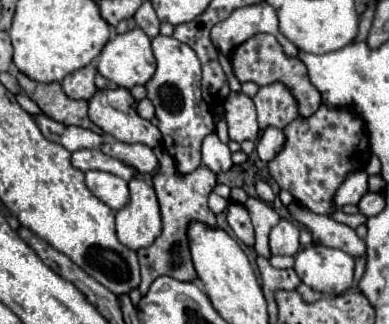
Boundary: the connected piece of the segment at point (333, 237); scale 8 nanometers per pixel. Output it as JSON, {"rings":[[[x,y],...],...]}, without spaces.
{"rings":[[[293,201],[289,205],[289,213],[293,215],[293,219],[301,221],[311,231],[311,235],[317,243],[341,249],[341,251],[349,253],[351,257],[363,257],[365,255],[365,251],[367,251],[365,241],[357,237],[355,229],[351,229],[343,223],[337,223],[327,215],[309,213],[301,201]]]}

